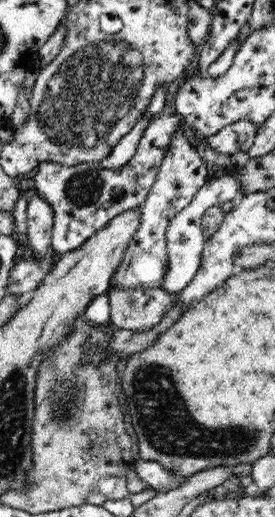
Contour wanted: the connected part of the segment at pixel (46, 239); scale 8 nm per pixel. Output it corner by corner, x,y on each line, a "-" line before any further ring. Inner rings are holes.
35,191
26,208
26,232
31,256
43,257
51,250
54,217
54,209
48,199

